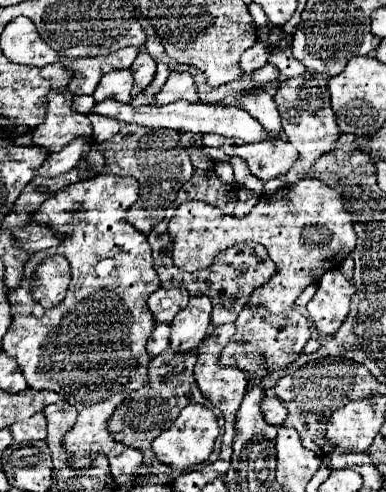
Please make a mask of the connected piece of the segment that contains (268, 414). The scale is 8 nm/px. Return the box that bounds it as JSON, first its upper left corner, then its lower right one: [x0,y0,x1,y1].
[261,395,287,425]

